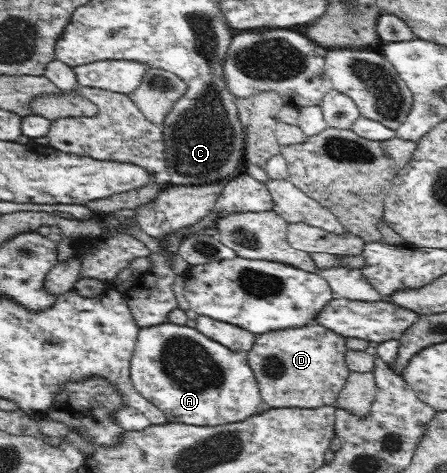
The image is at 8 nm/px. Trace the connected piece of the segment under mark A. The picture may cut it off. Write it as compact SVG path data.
M170 321L140 329L129 382L137 394L164 412L168 423L207 427L237 423L257 415L263 401L244 351L226 348L196 328Z

